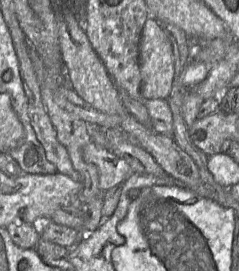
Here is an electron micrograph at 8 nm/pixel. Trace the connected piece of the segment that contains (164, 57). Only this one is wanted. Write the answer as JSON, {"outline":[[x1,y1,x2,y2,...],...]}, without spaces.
{"outline":[[147,18,139,43,141,92,146,99,167,100,172,92,174,55,171,41,155,18]]}

